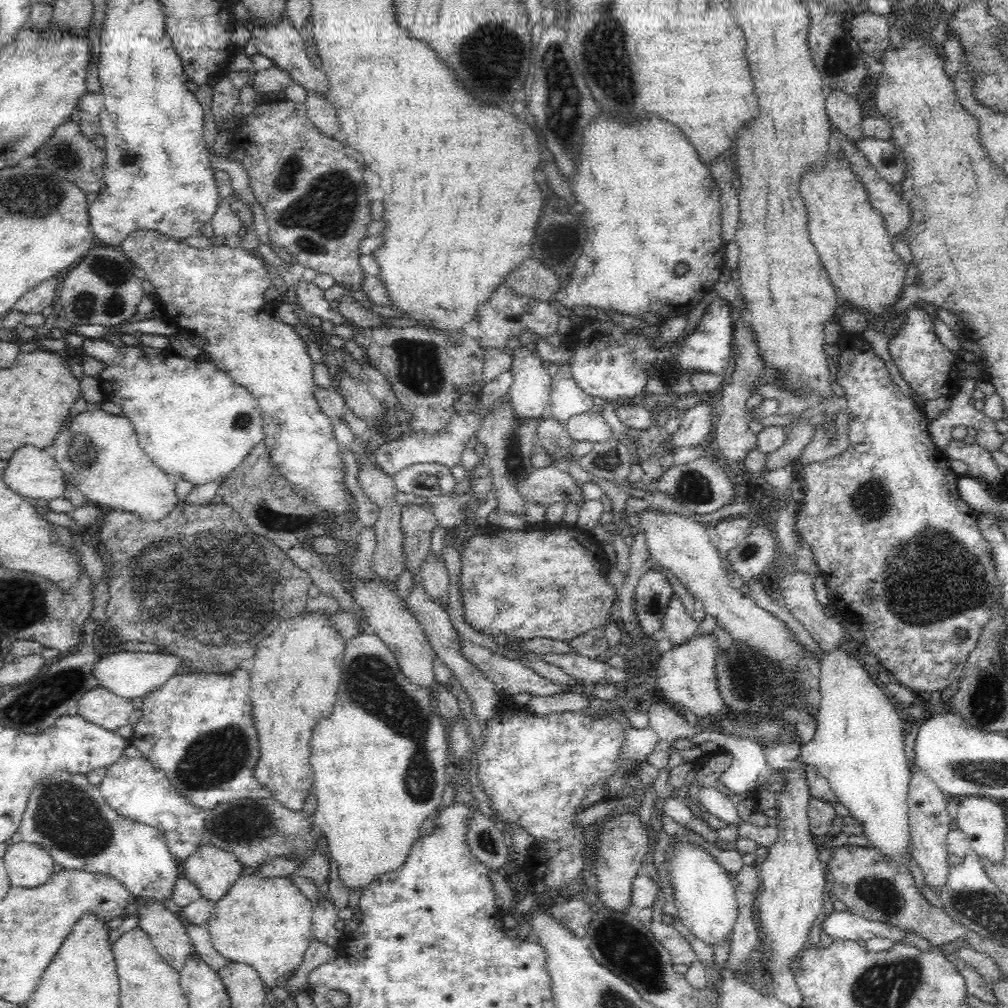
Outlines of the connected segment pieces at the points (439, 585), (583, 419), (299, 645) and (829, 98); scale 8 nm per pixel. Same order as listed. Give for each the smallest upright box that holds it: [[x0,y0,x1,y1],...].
[[419,553,448,614],[566,410,612,442],[250,613,345,811],[825,88,865,145]]

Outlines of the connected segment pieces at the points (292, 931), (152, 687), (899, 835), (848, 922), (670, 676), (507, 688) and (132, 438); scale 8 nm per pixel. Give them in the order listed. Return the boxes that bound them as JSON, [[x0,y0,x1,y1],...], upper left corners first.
[[207,873,313,989],[94,652,180,699],[797,650,913,871],[823,910,907,944],[656,633,724,720],[459,636,568,706],[53,410,180,520]]

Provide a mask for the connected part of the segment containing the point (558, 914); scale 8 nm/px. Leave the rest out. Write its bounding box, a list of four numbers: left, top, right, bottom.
[548,897,592,941]

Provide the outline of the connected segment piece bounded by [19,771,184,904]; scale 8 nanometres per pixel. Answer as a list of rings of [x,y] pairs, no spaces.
[[[56,771],[36,784],[19,828],[22,840],[39,844],[66,870],[103,874],[121,882],[134,897],[144,900],[173,900],[176,881],[184,876],[182,867],[156,828],[117,813],[80,773]]]

